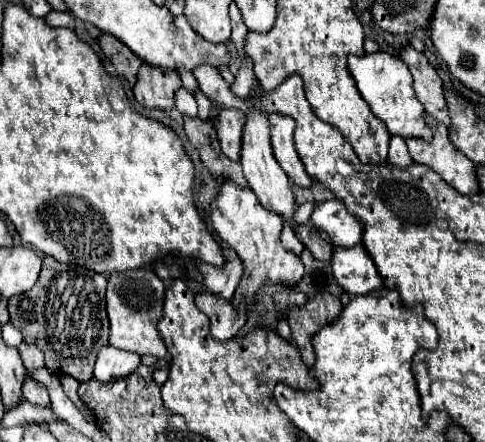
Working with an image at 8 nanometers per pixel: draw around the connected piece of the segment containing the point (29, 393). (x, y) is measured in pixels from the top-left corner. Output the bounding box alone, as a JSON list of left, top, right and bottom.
[23,373,49,407]

